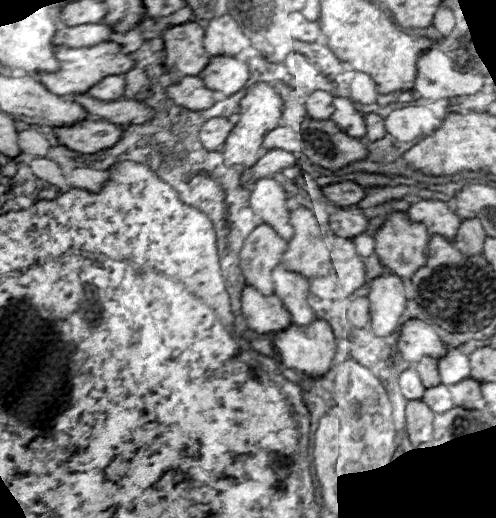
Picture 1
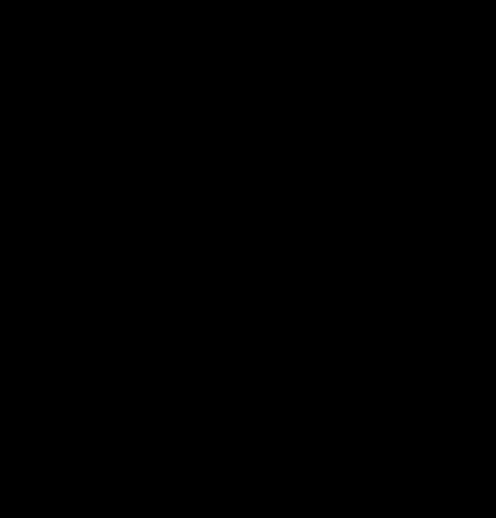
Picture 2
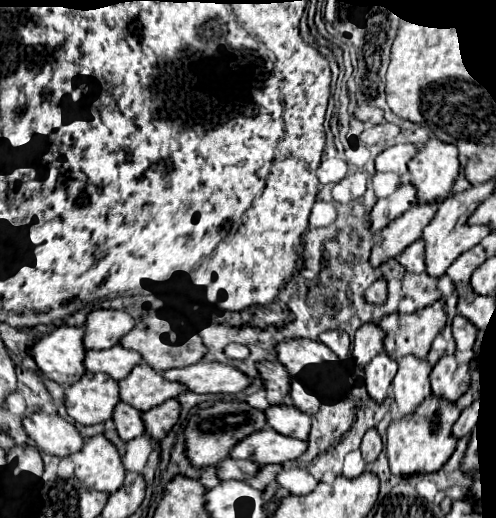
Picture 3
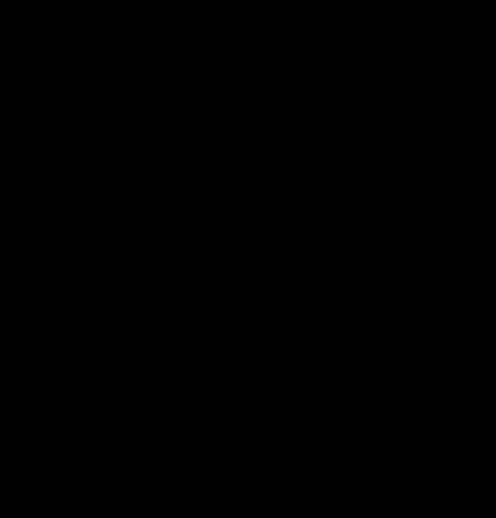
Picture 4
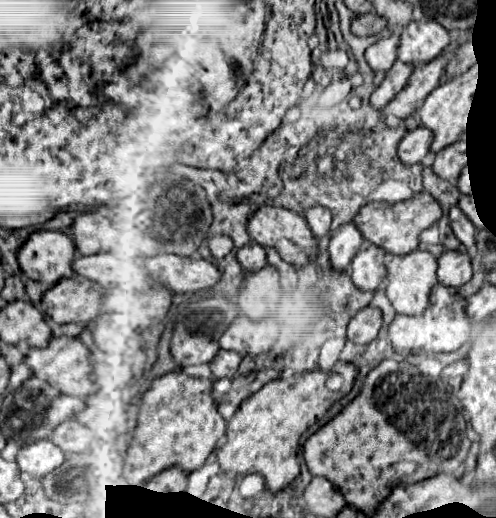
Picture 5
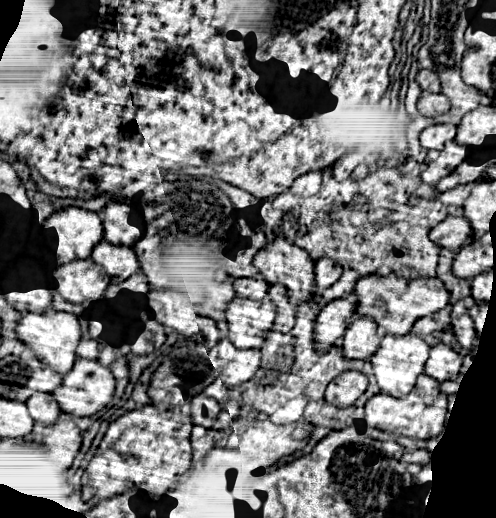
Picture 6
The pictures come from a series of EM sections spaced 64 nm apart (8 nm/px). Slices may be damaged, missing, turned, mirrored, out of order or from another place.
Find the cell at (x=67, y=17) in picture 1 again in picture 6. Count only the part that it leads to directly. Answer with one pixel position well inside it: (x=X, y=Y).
(x=486, y=289)

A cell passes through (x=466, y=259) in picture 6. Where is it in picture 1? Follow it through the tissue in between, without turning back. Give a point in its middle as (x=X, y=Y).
(x=85, y=35)

